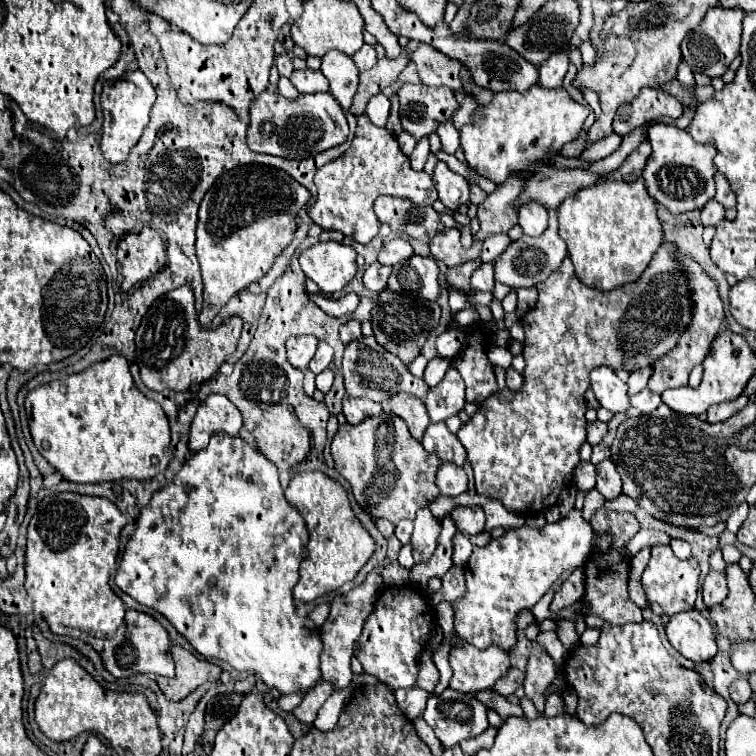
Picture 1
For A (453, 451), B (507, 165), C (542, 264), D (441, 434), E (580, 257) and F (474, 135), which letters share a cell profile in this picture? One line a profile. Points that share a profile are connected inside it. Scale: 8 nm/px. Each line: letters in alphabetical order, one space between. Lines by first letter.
A D
B F
C
E

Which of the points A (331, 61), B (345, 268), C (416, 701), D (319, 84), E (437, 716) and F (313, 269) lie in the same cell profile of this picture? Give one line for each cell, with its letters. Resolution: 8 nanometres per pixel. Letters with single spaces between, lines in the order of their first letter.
A
B F
C
D
E

